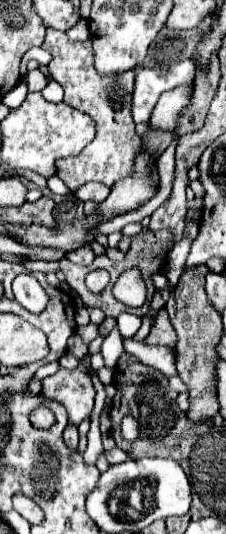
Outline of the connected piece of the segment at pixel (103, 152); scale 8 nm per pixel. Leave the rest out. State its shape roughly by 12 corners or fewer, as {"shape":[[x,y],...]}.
{"shape":[[48,29],[48,69],[64,103],[90,115],[96,141],[58,159],[78,189],[134,173],[134,71],[98,77],[90,41]]}

